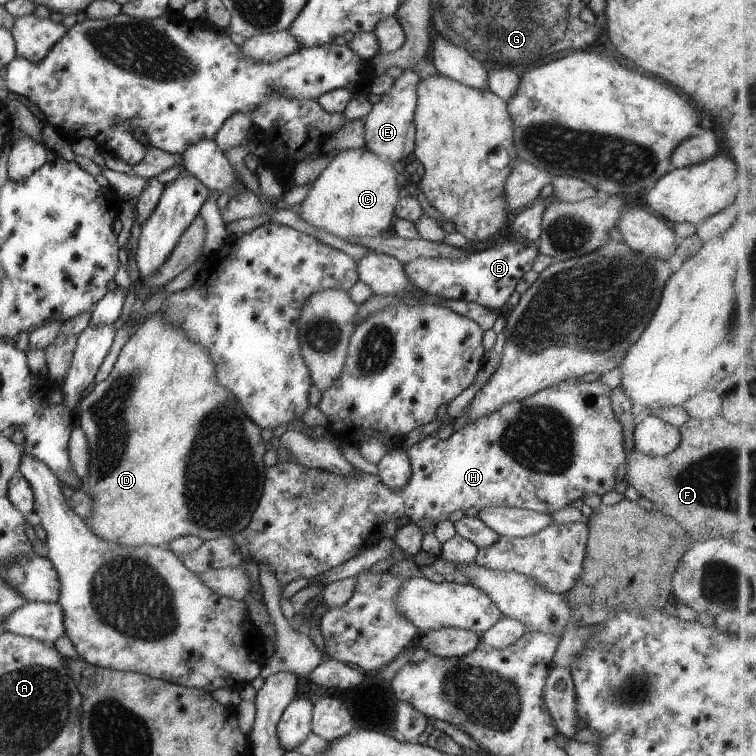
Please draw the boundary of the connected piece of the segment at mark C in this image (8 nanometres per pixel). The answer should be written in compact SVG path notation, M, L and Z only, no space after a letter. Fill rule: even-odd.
M364 146L363 148L339 151L311 184L311 188L299 208L297 207L299 213L297 215L311 226L332 233L349 243L351 243L351 239L364 239L365 237L386 234L390 231L392 221L395 219L393 210L395 210L395 203L399 199L399 188L395 181L395 174L389 161L378 158Z

